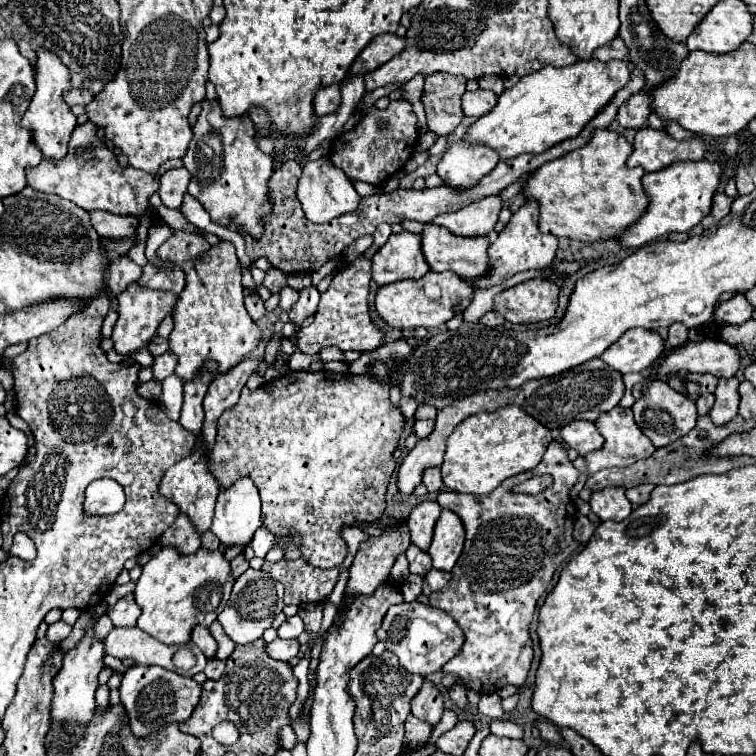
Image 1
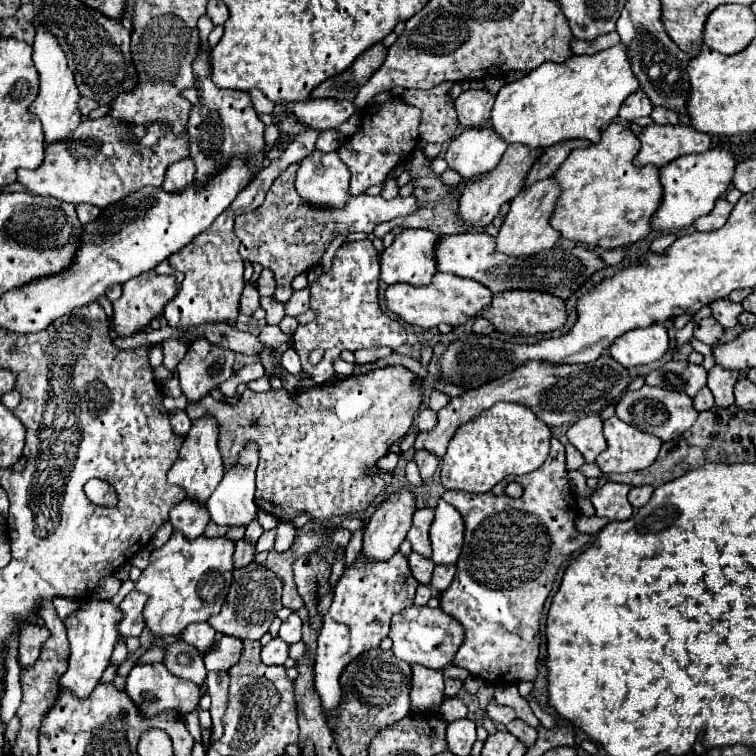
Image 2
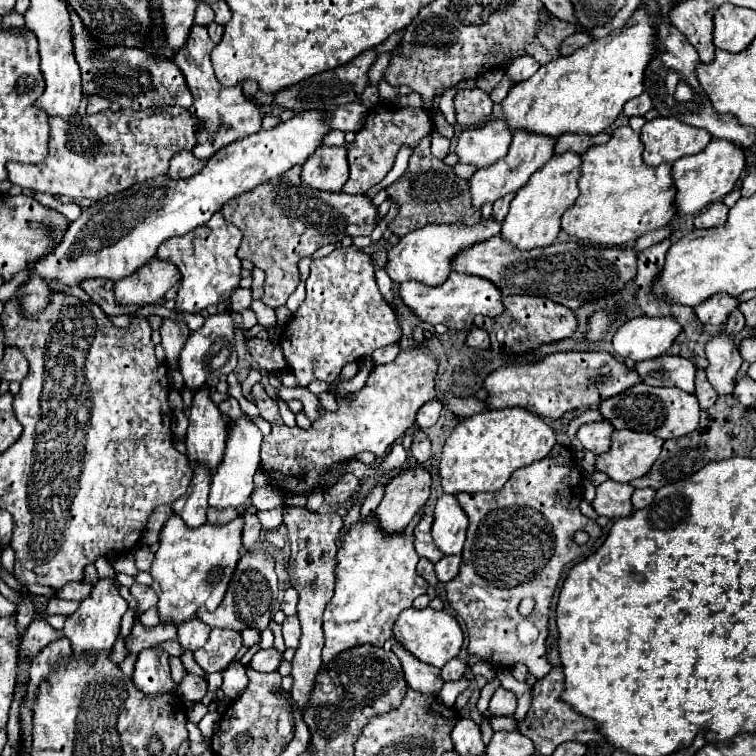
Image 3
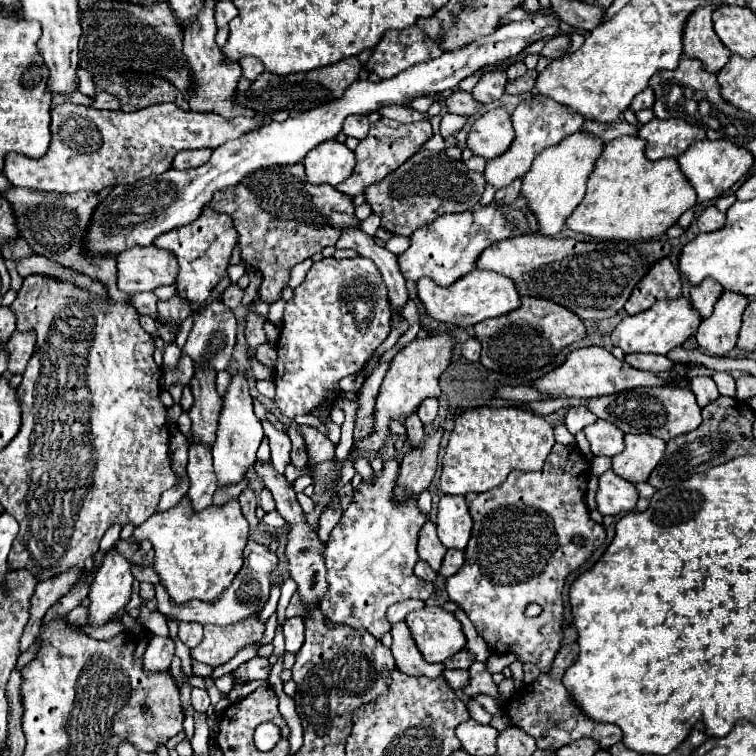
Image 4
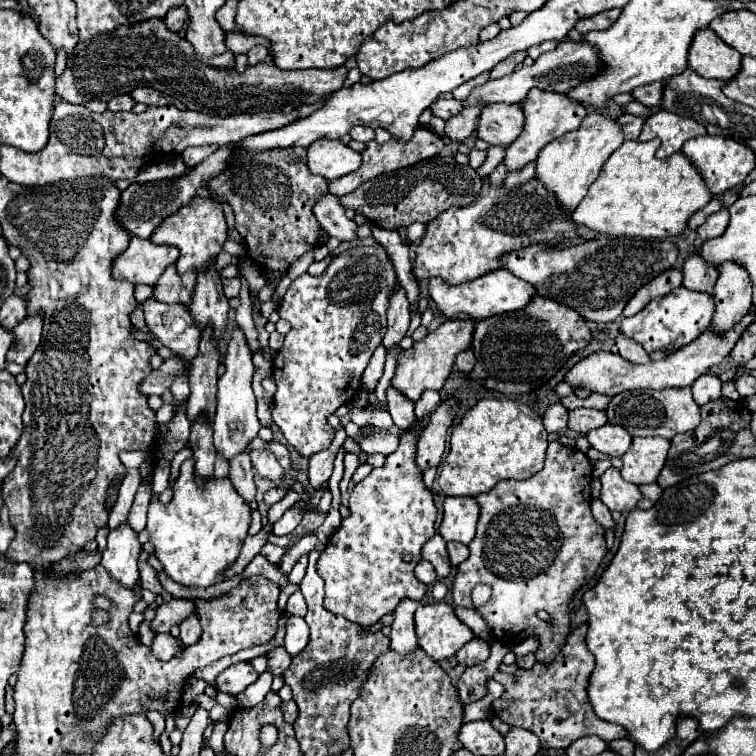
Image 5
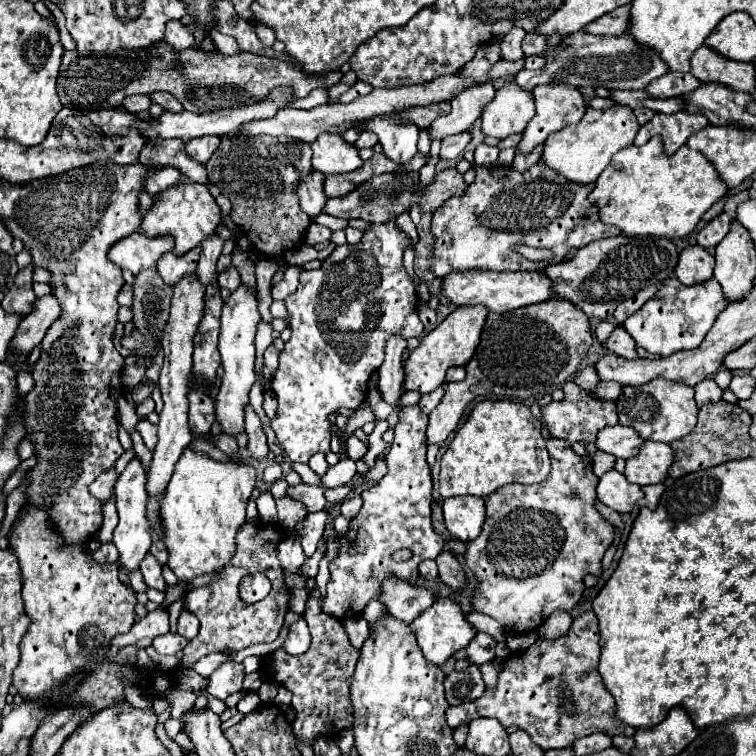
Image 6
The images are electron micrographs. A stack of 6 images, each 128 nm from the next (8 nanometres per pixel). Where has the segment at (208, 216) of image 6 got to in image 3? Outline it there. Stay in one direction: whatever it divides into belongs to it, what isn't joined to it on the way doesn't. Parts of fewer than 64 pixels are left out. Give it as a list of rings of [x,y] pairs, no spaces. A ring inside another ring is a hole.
[[[216,212],[216,216],[212,216],[208,224],[196,228],[196,232],[190,232],[180,240],[168,240],[168,244],[160,246],[156,258],[172,262],[182,274],[182,284],[176,296],[176,312],[196,314],[208,306],[218,306],[220,302],[230,304],[234,290],[240,286],[242,262],[236,256],[240,242],[240,230],[236,230],[220,212]]]

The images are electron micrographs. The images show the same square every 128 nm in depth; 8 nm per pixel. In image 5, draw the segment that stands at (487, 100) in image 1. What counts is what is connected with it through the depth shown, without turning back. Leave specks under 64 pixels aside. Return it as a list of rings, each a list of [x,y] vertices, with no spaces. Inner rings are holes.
[[[438,98],[430,108],[432,108],[432,114],[434,114],[434,116],[440,116],[442,120],[448,120],[450,116],[462,112],[464,102],[462,102],[462,100],[456,100],[456,98],[452,98],[452,100],[442,100],[442,98]]]

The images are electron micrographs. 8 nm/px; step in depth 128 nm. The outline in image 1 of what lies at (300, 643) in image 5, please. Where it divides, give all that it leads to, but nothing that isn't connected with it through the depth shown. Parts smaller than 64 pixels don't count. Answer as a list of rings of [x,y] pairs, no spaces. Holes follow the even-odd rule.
[[[300,616],[286,618],[286,622],[278,628],[280,638],[298,638],[302,632],[304,632],[304,622]]]

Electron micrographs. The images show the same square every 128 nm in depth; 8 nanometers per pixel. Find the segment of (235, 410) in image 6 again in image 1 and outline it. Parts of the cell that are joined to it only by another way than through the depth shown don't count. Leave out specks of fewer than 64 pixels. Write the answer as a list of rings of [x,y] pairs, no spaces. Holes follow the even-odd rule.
[[[240,478],[232,488],[220,492],[210,528],[220,544],[228,548],[248,544],[260,526],[260,496],[252,480]]]

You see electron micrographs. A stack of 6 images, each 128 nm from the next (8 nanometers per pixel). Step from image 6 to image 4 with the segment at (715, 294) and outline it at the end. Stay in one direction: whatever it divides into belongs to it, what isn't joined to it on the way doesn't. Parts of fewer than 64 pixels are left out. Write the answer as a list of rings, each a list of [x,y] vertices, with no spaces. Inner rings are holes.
[[[662,300],[660,304],[654,304],[648,312],[640,312],[634,316],[626,316],[612,332],[612,344],[622,348],[626,354],[668,354],[672,348],[682,346],[700,326],[700,316],[696,316],[696,310],[684,300]]]

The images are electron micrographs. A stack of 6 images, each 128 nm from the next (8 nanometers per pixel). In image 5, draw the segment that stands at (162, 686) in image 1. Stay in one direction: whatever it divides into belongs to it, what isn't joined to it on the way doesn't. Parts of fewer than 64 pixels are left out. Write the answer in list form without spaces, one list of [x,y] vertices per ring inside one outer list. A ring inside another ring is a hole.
[[[156,634],[156,638],[154,638],[154,642],[152,642],[150,648],[152,648],[152,654],[158,660],[168,662],[168,660],[172,660],[180,652],[182,642],[178,638],[170,636],[170,634]]]

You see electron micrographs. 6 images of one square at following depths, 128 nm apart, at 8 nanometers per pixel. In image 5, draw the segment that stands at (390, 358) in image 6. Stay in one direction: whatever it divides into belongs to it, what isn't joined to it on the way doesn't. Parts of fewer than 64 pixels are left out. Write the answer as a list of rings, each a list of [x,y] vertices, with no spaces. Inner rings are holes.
[[[396,286],[396,290],[392,292],[386,316],[388,316],[388,332],[382,344],[390,350],[394,344],[398,344],[404,338],[410,324],[410,302],[406,300],[406,292],[402,286]],[[388,388],[388,412],[390,412],[394,424],[404,432],[416,424],[414,404],[404,400],[404,396],[400,396],[400,392],[396,392],[394,388]]]

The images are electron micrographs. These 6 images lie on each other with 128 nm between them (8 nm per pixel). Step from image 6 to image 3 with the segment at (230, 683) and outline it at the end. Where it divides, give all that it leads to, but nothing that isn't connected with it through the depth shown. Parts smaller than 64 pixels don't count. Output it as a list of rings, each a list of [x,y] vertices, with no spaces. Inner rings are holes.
[[[268,648],[268,650],[258,650],[250,660],[250,666],[258,672],[274,672],[278,670],[280,662],[282,662],[282,652],[278,652],[276,648]]]

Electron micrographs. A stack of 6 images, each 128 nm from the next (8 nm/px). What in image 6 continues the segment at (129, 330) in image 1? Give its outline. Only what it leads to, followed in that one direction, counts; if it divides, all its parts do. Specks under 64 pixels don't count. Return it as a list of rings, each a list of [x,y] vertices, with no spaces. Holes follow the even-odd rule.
[[[134,232],[122,242],[116,242],[112,250],[108,252],[108,258],[118,264],[124,270],[130,270],[132,274],[138,274],[140,270],[154,268],[158,260],[174,250],[172,236],[162,238],[148,238],[140,232]]]

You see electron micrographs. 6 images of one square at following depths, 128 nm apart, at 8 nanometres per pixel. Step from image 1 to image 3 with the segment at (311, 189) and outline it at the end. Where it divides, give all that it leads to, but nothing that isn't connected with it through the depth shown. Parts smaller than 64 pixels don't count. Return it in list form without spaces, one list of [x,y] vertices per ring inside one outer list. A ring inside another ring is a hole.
[[[318,146],[316,152],[302,164],[302,180],[322,192],[342,192],[348,182],[348,162],[346,148]]]

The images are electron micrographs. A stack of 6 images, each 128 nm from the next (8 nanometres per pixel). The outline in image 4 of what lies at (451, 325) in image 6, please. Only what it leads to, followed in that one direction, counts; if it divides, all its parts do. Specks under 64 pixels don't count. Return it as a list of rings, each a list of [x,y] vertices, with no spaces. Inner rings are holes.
[[[444,332],[444,334],[436,334],[436,336],[426,336],[426,338],[416,338],[414,342],[410,342],[408,346],[404,346],[390,362],[390,368],[382,380],[380,392],[376,396],[376,404],[374,404],[374,426],[372,432],[364,438],[358,440],[354,446],[366,452],[378,452],[390,432],[390,422],[398,422],[404,424],[406,418],[410,414],[414,414],[418,410],[418,406],[432,396],[440,396],[440,386],[438,386],[438,378],[440,374],[446,370],[446,366],[450,364],[450,356],[452,356],[452,348],[454,348],[454,340]]]

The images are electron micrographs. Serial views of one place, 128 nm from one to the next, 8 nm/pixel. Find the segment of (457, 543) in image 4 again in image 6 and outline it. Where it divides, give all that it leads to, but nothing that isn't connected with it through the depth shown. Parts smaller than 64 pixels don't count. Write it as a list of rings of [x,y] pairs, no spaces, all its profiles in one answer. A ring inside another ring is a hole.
[[[476,496],[448,498],[444,500],[442,510],[446,528],[454,538],[470,542],[480,534],[484,522],[484,498]]]

